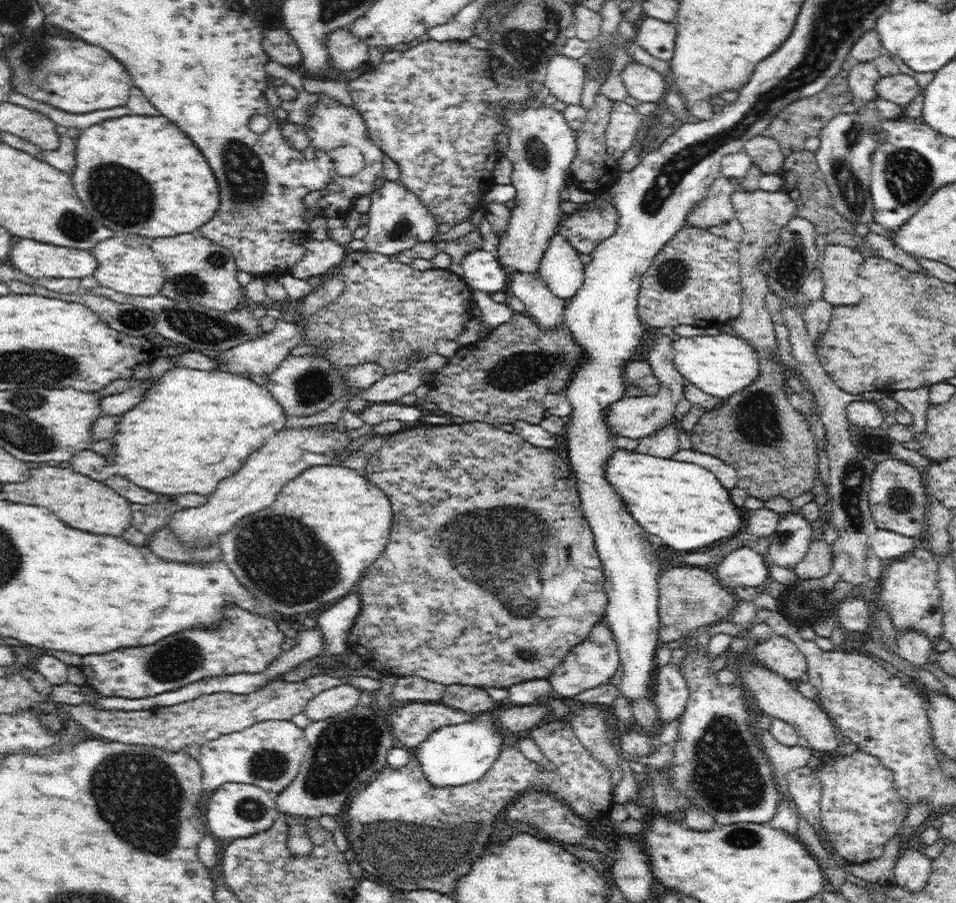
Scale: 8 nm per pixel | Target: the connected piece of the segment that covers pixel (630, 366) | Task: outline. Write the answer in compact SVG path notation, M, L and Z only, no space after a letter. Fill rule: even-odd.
M630 361L624 368L626 396L641 397L653 395L659 390L658 377L648 361Z

